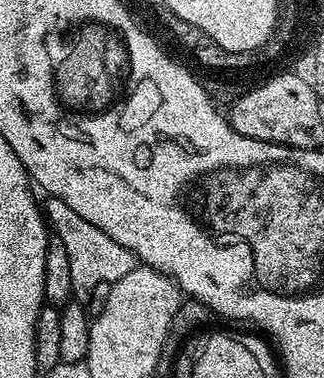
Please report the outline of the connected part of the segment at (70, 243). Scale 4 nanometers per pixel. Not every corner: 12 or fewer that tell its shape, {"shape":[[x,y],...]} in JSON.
{"shape":[[64,200],[42,207],[67,249],[73,297],[134,270],[137,258]]}

